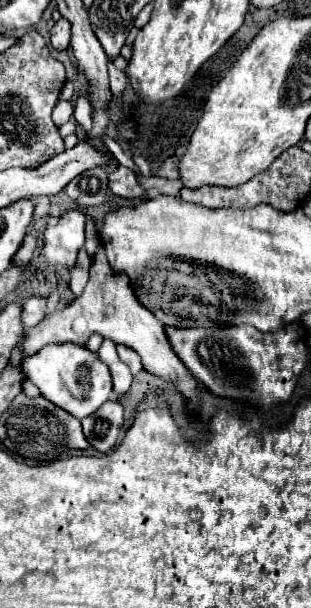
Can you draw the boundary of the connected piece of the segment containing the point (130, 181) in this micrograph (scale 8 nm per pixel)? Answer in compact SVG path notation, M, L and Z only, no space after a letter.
M122 165L110 173L110 191L118 197L148 197L148 193L138 185L134 171Z

